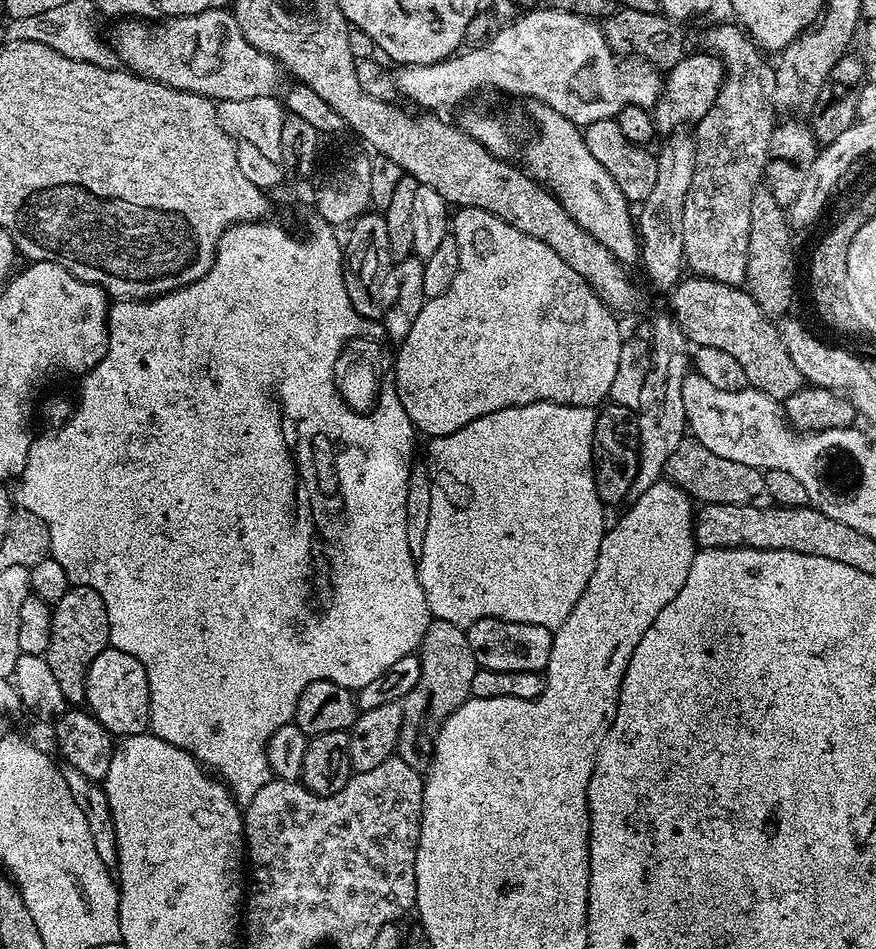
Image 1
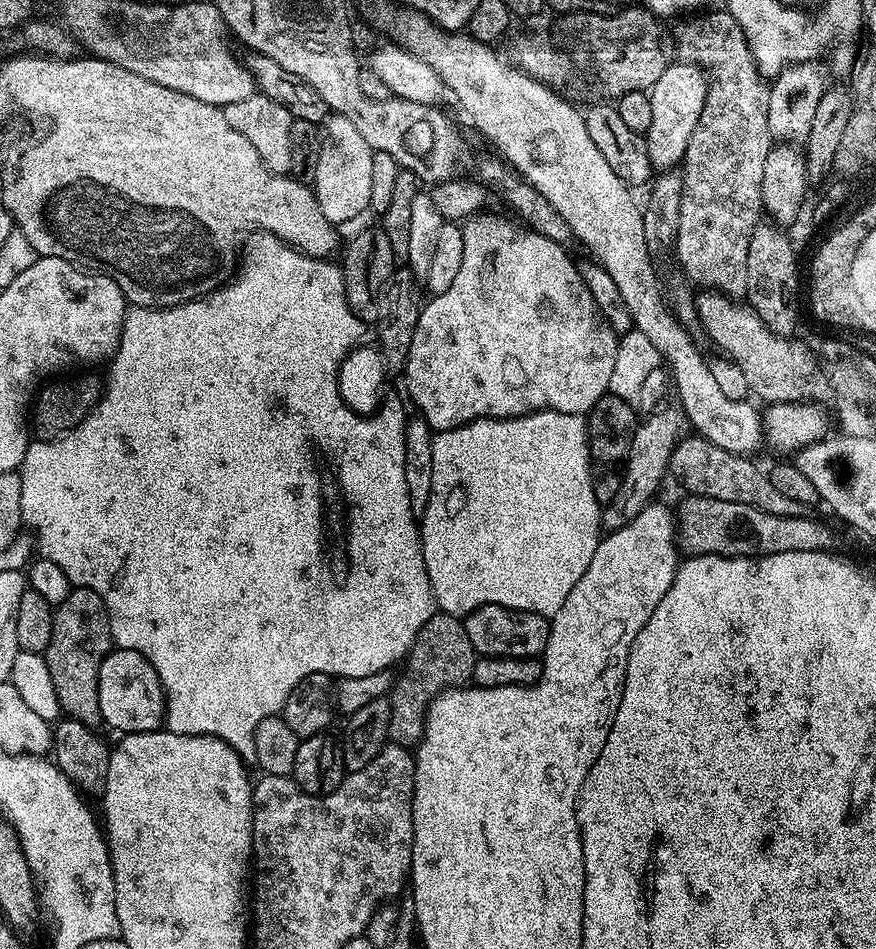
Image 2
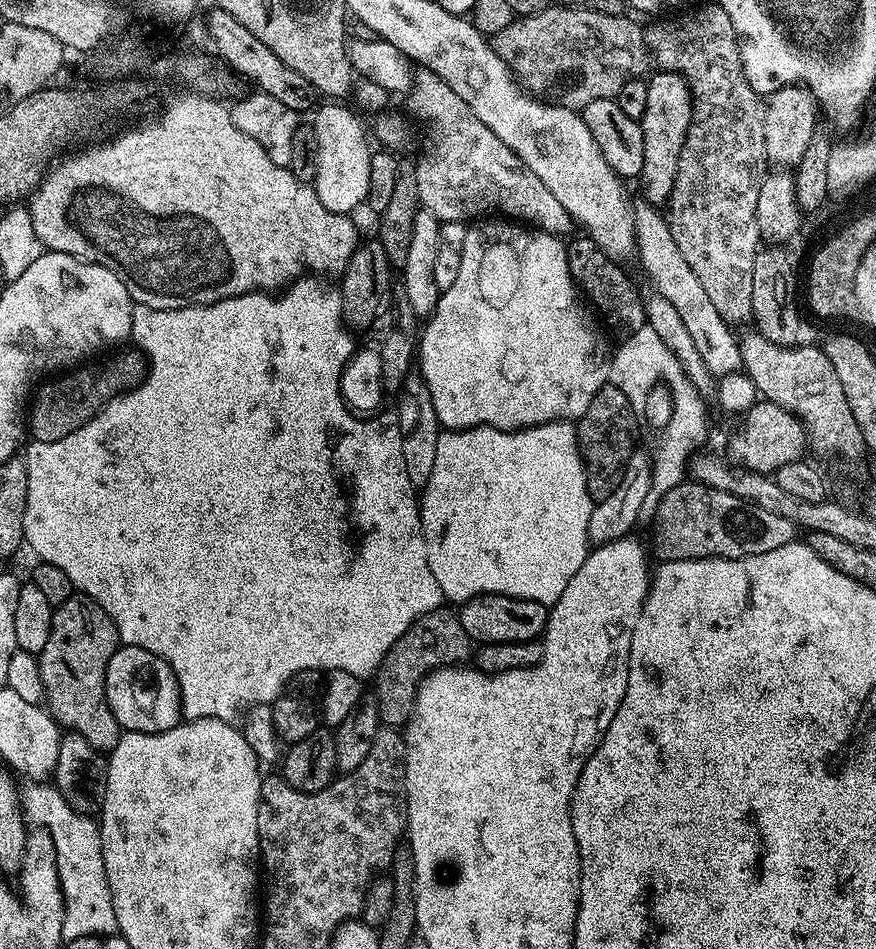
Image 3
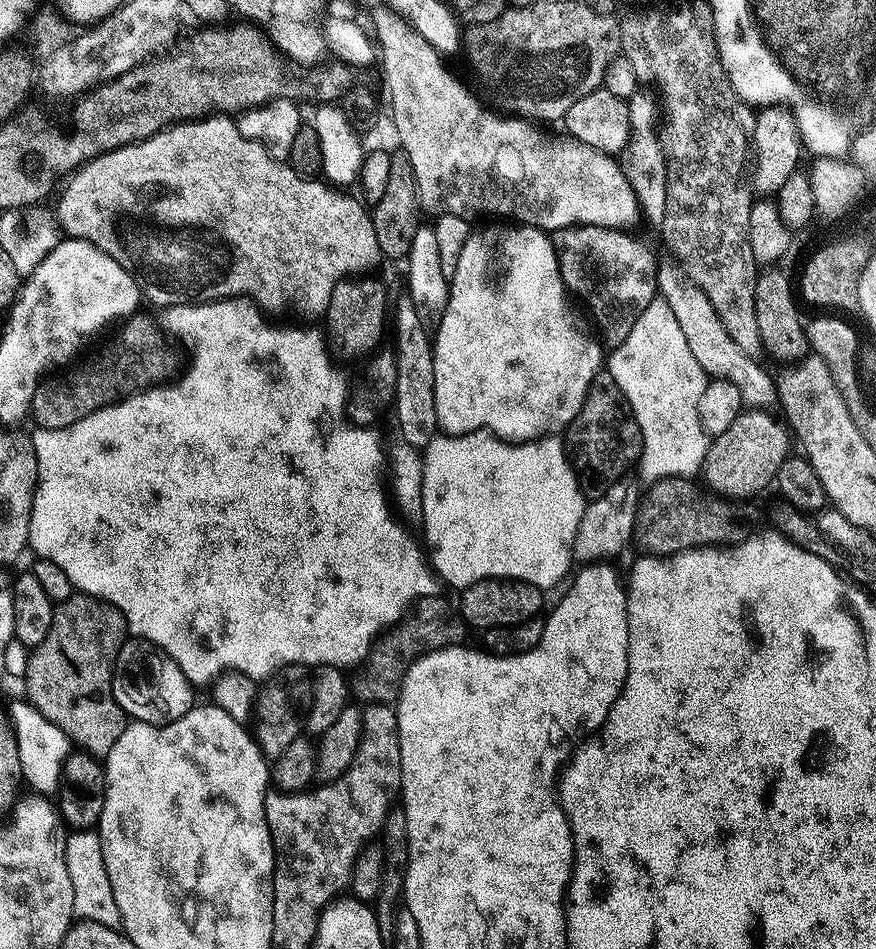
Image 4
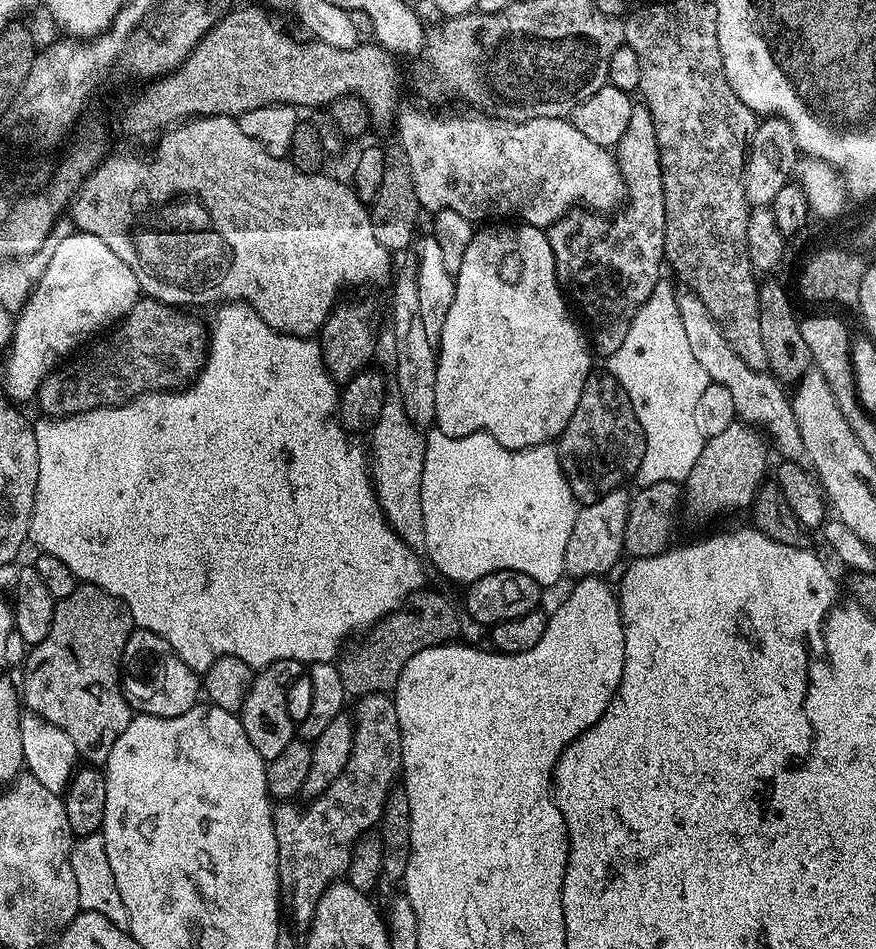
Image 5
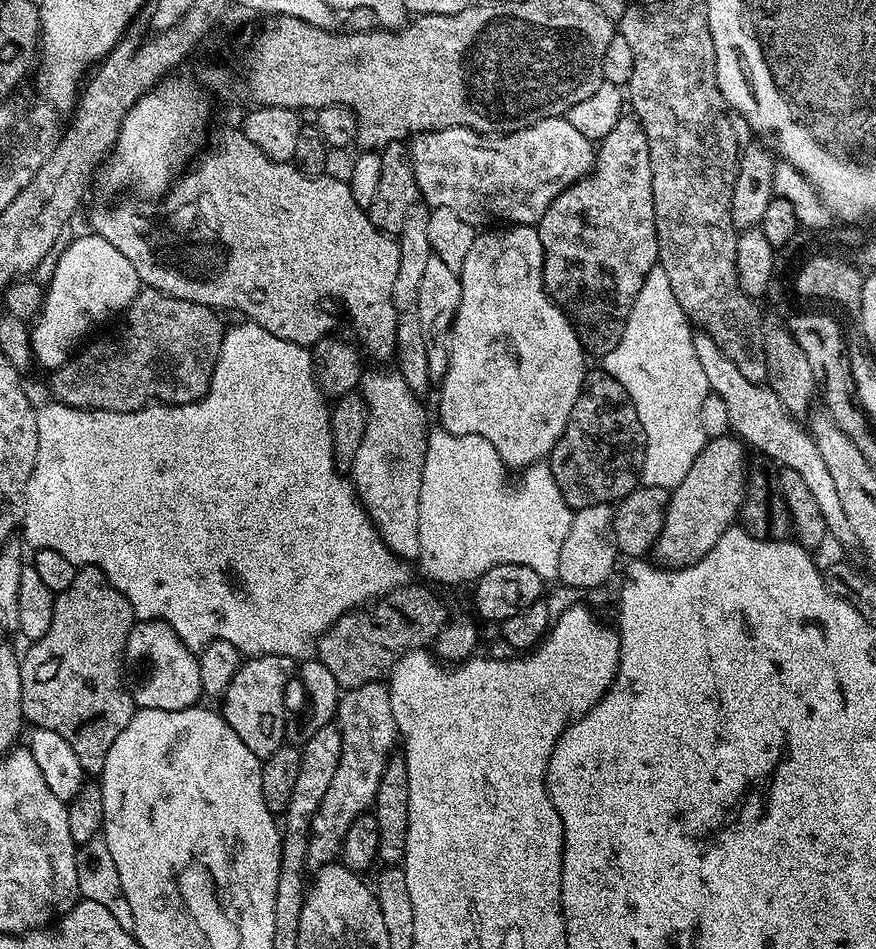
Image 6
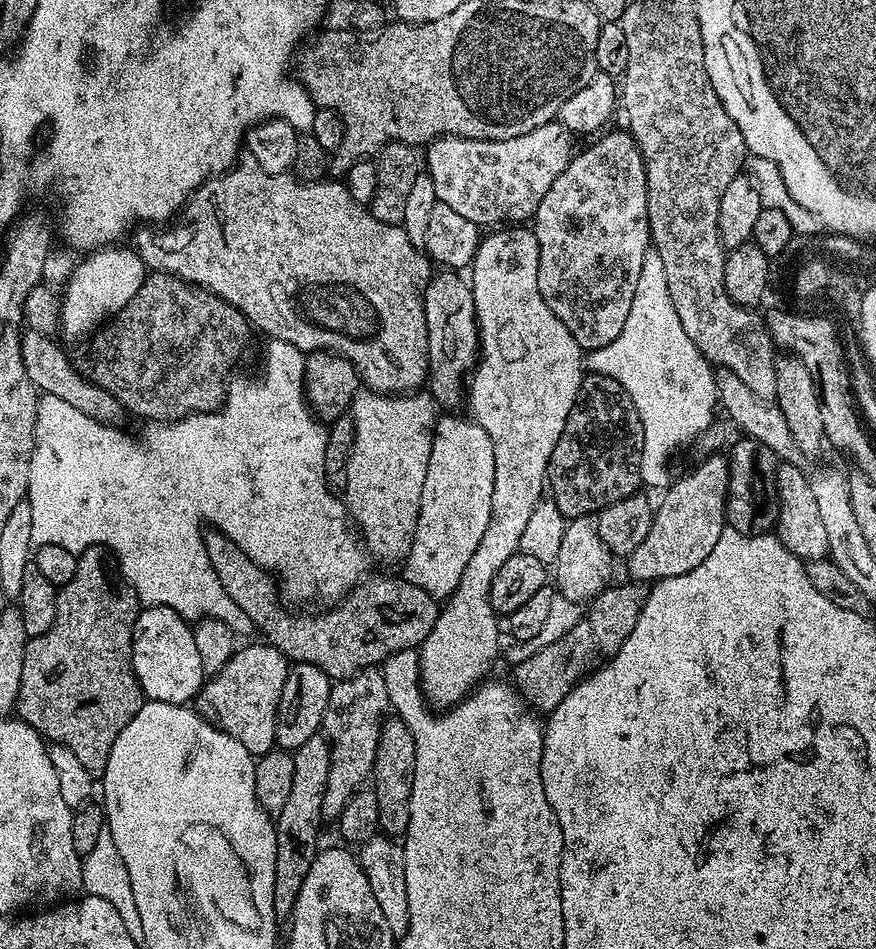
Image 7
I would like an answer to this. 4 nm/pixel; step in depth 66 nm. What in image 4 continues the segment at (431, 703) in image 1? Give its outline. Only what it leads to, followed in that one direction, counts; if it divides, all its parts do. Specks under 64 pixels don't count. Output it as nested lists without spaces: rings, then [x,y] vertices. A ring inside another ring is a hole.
[[[437,594],[419,601],[405,615],[399,624],[388,629],[372,645],[372,652],[358,671],[351,677],[350,692],[360,702],[392,704],[399,697],[400,687],[404,681],[404,671],[420,656],[433,652],[436,648],[450,648],[461,643],[466,625],[457,609],[452,608]],[[360,672],[360,673],[359,673]]]

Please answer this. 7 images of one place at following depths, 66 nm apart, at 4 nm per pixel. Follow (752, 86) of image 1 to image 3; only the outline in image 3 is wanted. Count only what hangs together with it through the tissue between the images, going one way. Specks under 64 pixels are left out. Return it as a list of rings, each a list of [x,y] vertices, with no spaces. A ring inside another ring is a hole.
[[[718,2],[647,25],[644,28],[644,45],[648,47],[651,59],[655,63],[657,60],[663,71],[677,72],[684,77],[692,95],[692,121],[678,158],[678,174],[674,178],[672,195],[666,204],[670,232],[678,244],[679,253],[702,282],[710,302],[714,302],[725,323],[729,326],[747,325],[754,310],[754,258],[762,247],[756,207],[762,179],[760,167],[766,164],[762,138],[765,101],[761,93],[755,92],[750,82],[746,82],[740,61],[740,45],[736,42],[734,26],[730,26],[730,14],[726,14]]]

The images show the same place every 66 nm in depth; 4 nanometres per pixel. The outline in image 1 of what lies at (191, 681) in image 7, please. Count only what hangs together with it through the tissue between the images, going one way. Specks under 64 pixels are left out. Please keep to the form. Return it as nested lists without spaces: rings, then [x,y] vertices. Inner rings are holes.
[[[104,648],[102,654],[90,662],[90,670],[86,674],[84,704],[92,717],[102,722],[102,726],[113,737],[145,735],[150,728],[150,682],[146,678],[142,662],[117,648]]]

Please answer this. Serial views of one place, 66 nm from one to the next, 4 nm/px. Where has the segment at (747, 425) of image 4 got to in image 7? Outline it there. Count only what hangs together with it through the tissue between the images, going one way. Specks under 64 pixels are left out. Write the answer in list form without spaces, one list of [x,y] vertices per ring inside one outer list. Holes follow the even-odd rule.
[[[708,454],[689,476],[673,479],[663,493],[664,501],[655,505],[650,534],[642,538],[638,550],[626,557],[633,581],[655,582],[686,574],[699,566],[714,550],[726,527],[724,511],[728,497],[728,457]]]

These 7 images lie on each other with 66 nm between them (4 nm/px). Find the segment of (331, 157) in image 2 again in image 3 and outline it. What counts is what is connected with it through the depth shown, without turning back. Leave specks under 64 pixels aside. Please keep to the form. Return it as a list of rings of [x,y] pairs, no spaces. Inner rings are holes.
[[[326,103],[328,104],[317,110],[314,121],[310,124],[318,141],[318,170],[312,185],[328,210],[347,215],[367,201],[372,146],[368,144],[364,126],[360,122],[361,117],[349,105]]]

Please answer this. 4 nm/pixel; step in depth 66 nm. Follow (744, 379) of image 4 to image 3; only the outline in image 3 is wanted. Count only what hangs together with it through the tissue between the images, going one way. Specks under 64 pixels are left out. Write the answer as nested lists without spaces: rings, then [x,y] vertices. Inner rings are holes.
[[[639,199],[633,203],[632,217],[634,218],[636,249],[638,261],[646,272],[653,288],[652,290],[670,302],[682,319],[686,332],[693,339],[698,354],[706,363],[706,370],[713,377],[719,378],[739,372],[742,368],[742,354],[737,337],[733,336],[733,329],[725,323],[722,314],[710,302],[702,282],[698,281],[686,258],[679,253],[678,244],[670,232],[667,219],[653,205],[645,199]]]

